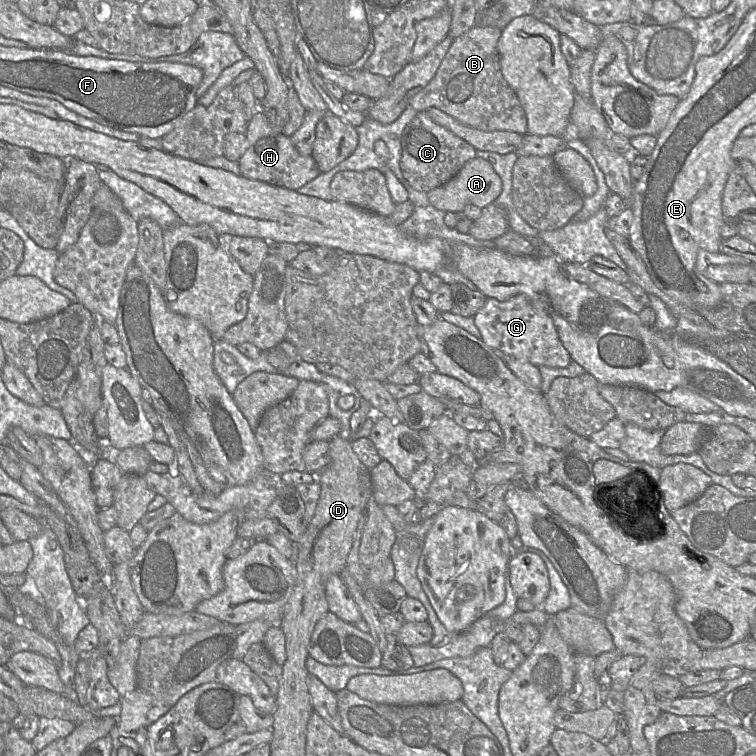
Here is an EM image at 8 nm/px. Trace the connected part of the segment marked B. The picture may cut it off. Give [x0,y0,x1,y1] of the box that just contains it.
[409,25,527,134]

